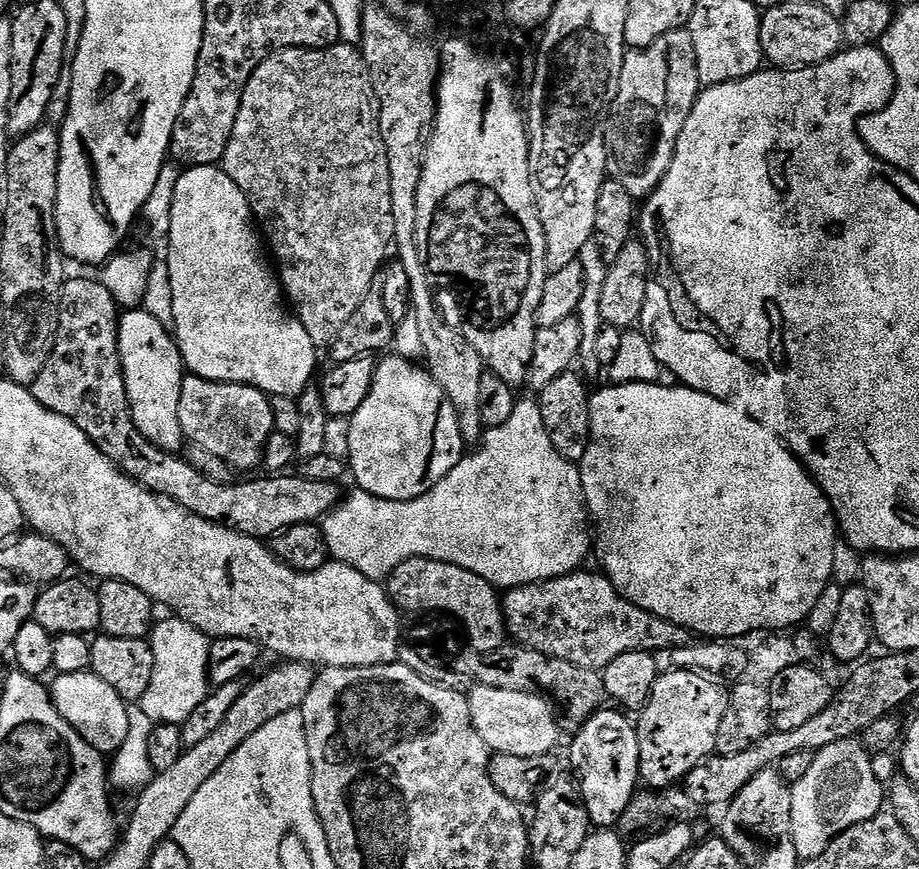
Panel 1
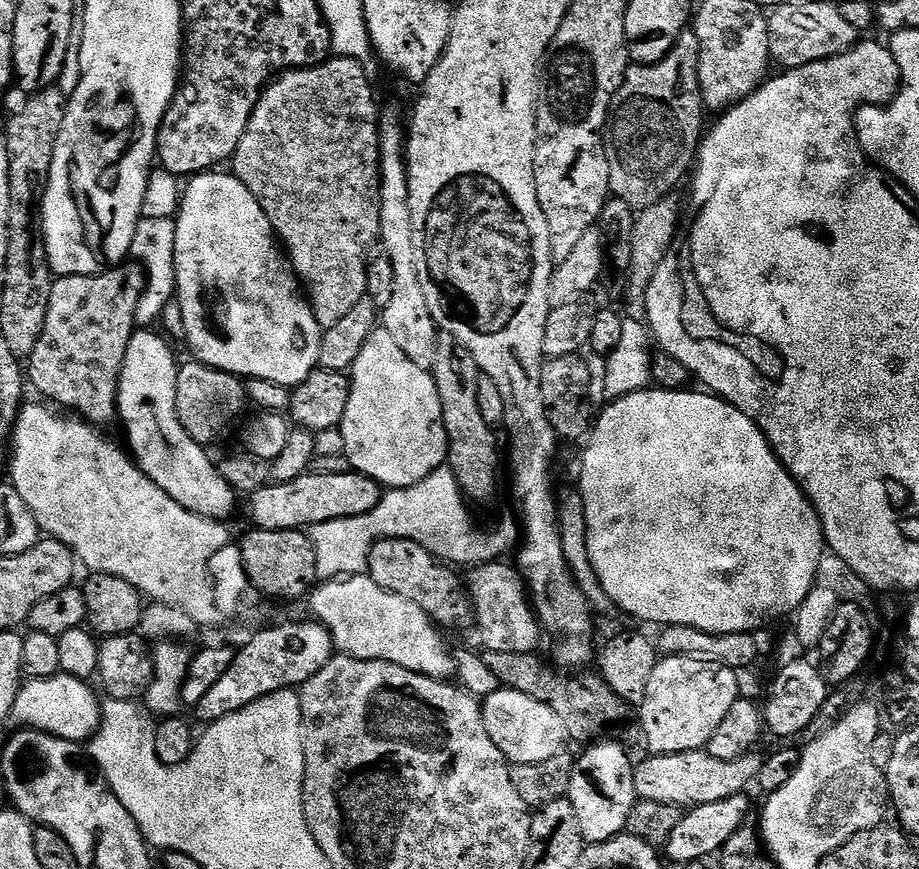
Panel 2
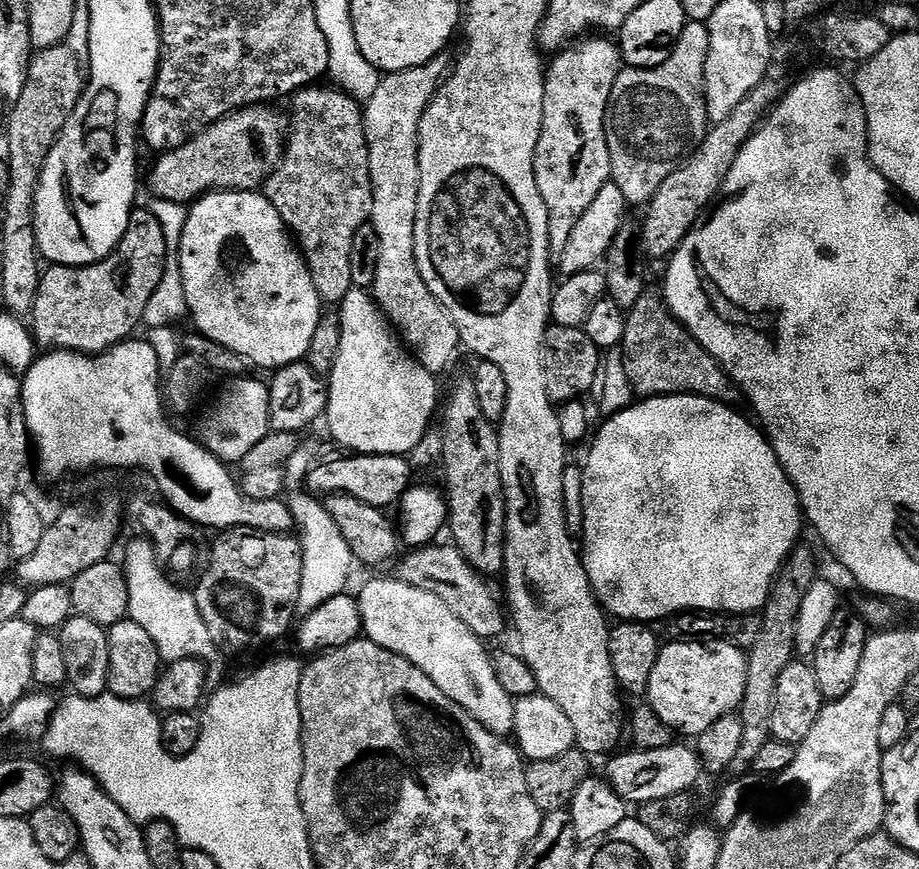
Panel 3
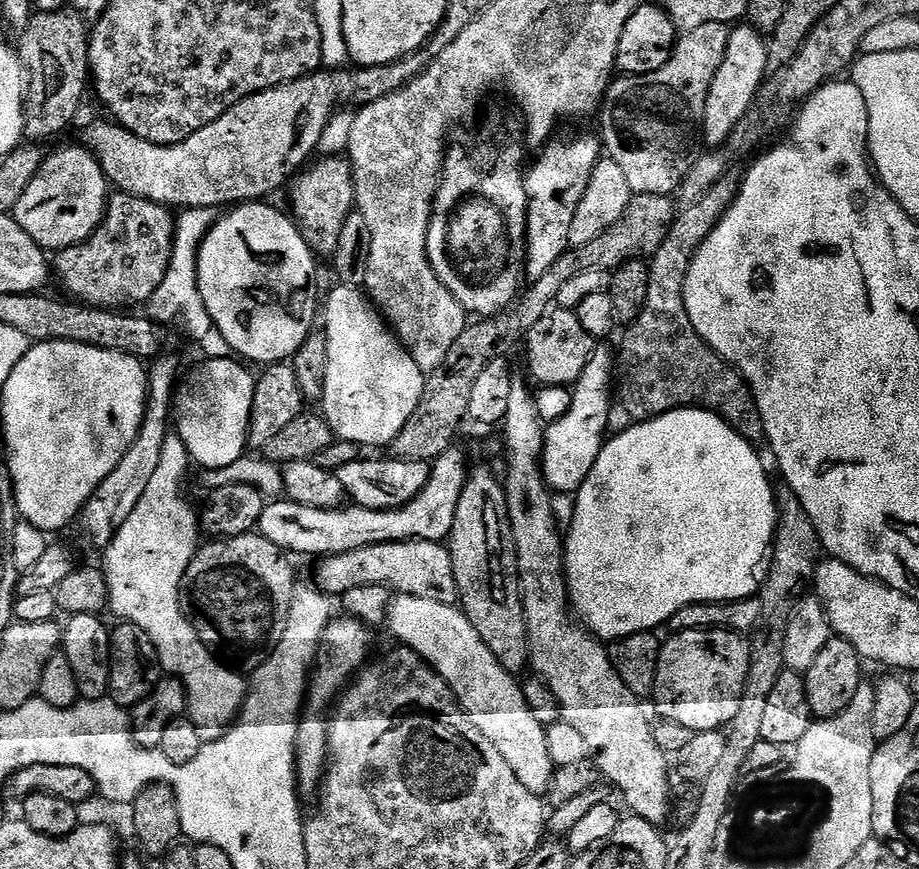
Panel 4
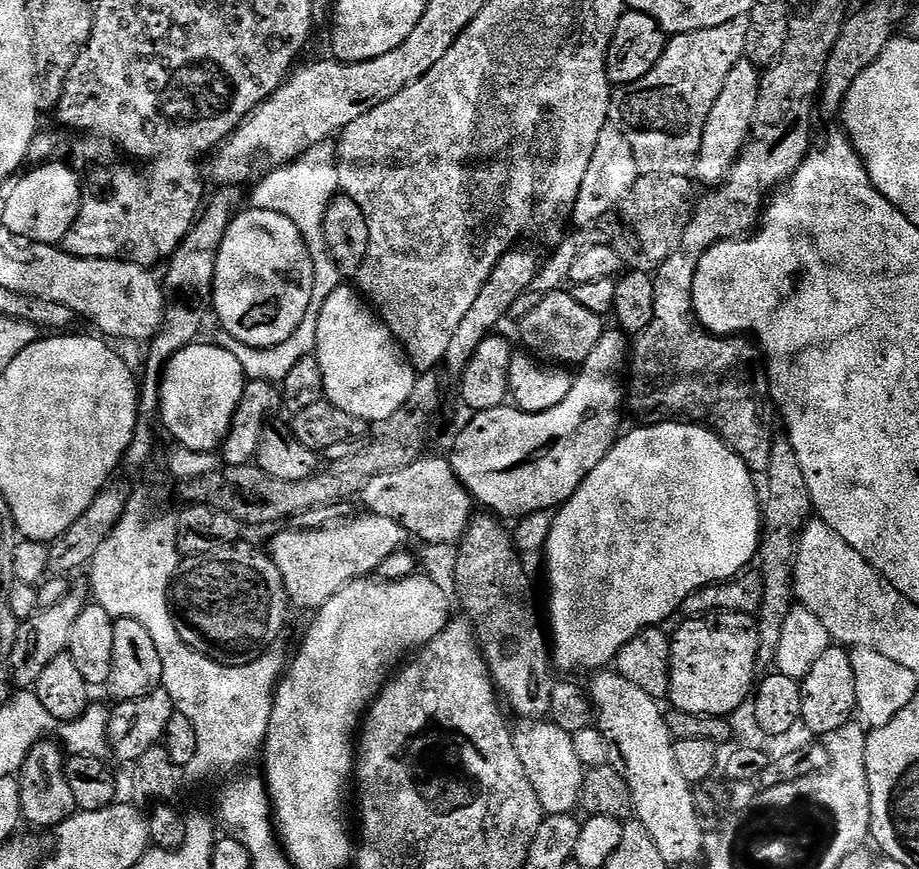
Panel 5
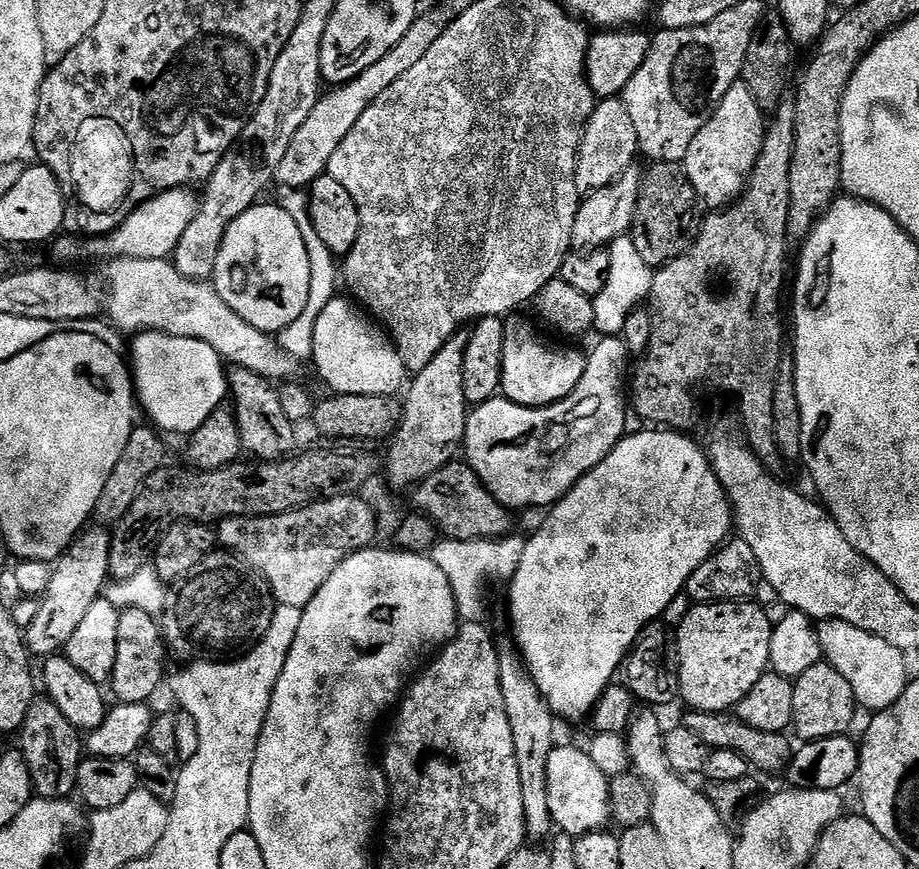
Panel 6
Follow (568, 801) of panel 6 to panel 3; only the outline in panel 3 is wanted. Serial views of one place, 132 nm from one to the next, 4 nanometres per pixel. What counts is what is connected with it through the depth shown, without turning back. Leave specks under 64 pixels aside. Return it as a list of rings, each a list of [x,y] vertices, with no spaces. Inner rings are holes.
[[[398,578],[372,580],[358,593],[363,635],[378,646],[406,658],[446,698],[450,698],[462,710],[466,710],[486,730],[504,738],[515,729],[514,697],[506,694],[494,674],[492,658],[485,641],[480,640],[434,594],[418,590]]]

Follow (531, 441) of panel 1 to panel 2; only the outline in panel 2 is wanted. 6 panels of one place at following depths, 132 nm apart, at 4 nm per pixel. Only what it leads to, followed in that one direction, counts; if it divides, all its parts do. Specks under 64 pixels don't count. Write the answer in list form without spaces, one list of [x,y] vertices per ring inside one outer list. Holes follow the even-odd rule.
[[[445,466],[434,470],[414,486],[387,491],[378,506],[365,516],[313,524],[310,535],[316,551],[317,577],[347,578],[367,573],[368,555],[379,539],[413,540],[427,552],[452,566],[491,564],[507,557],[504,555],[512,547],[513,551],[518,544],[517,525],[500,524],[489,532],[484,528],[476,528],[468,507],[469,501],[461,492],[455,474]]]

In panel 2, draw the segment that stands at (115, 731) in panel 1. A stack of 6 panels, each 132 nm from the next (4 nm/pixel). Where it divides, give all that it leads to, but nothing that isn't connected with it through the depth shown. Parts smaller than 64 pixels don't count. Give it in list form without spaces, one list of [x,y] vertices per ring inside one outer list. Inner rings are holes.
[[[60,673],[49,679],[31,677],[19,690],[18,698],[10,713],[15,727],[50,733],[64,740],[82,744],[95,736],[103,720],[103,705],[100,698],[89,690],[89,683]]]

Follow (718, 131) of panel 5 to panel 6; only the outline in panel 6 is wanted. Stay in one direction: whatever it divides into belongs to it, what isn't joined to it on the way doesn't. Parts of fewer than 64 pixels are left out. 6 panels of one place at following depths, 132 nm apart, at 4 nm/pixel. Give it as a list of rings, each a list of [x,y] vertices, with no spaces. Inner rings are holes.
[[[738,82],[730,86],[718,110],[714,110],[706,126],[702,126],[694,142],[690,142],[690,150],[686,150],[686,158],[682,162],[697,197],[705,205],[708,203],[709,209],[719,210],[740,199],[752,167],[760,157],[765,131],[765,113],[760,111],[758,102],[754,102],[754,94],[750,94],[748,85]]]

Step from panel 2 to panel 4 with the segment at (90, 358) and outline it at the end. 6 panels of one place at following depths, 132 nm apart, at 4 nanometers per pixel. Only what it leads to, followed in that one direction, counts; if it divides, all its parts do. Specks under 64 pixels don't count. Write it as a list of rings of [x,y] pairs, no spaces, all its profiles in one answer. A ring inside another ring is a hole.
[[[117,191],[109,199],[103,222],[96,228],[96,234],[81,244],[59,249],[54,256],[54,276],[64,283],[69,297],[81,304],[90,304],[93,308],[123,309],[124,304],[143,305],[162,286],[172,253],[172,239],[176,233],[176,222],[173,213],[165,205],[155,204],[137,196],[127,196]]]

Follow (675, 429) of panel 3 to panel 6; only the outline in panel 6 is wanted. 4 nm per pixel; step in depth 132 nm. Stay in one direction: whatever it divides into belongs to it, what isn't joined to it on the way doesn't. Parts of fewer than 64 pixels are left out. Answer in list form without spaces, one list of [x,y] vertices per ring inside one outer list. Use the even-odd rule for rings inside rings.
[[[643,430],[632,435],[625,435],[623,440],[616,443],[616,448],[599,464],[593,472],[588,472],[568,491],[563,500],[553,504],[544,525],[533,536],[527,537],[525,554],[518,570],[510,579],[512,589],[508,592],[508,600],[512,603],[512,628],[516,631],[514,643],[524,661],[524,666],[534,678],[538,690],[544,695],[544,701],[553,716],[564,720],[580,720],[591,717],[592,710],[600,700],[609,684],[613,683],[612,676],[621,671],[626,657],[632,651],[633,644],[640,633],[649,624],[663,617],[666,606],[674,602],[684,592],[686,582],[702,562],[706,562],[730,536],[734,528],[732,507],[724,487],[718,482],[705,449],[692,441],[693,437],[681,434],[676,430]]]

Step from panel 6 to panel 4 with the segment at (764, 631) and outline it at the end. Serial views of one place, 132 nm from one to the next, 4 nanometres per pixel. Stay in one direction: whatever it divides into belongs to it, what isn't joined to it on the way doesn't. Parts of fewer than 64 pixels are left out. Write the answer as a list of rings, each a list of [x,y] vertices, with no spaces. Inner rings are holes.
[[[694,628],[670,636],[663,641],[656,671],[654,696],[660,699],[661,713],[688,730],[720,728],[738,710],[750,670],[751,643],[727,628]]]

